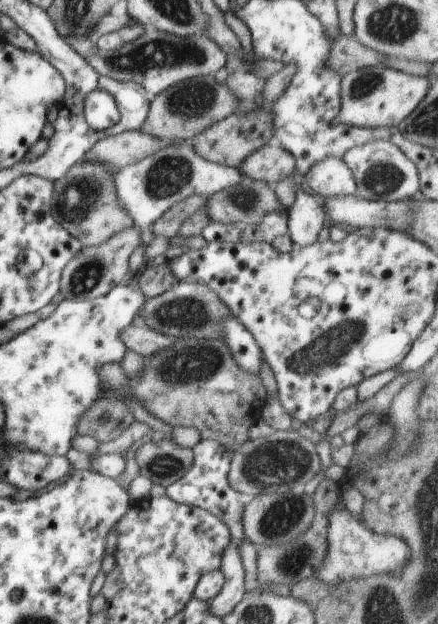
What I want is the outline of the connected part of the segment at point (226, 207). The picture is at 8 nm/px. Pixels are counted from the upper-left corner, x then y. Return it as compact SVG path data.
M243 174L242 183L214 193L205 207L210 222L244 223L250 226L264 221L268 213L284 215L289 211L280 204L274 185L252 180Z

